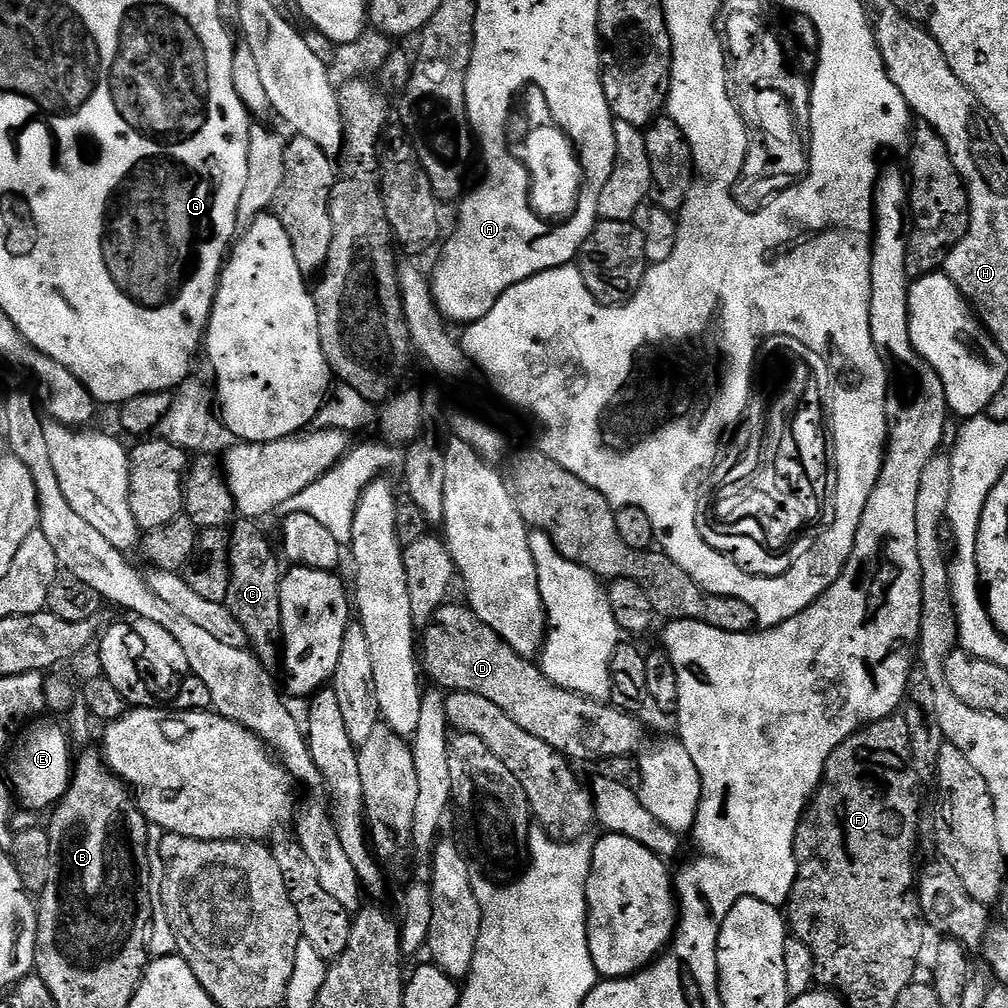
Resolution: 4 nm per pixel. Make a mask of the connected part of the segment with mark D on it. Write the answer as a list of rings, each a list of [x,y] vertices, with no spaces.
[[[445,603],[432,616],[432,621],[426,625],[422,632],[422,643],[418,648],[418,656],[422,661],[422,672],[425,677],[433,680],[432,684],[447,690],[449,693],[469,692],[470,694],[482,694],[482,698],[494,702],[498,710],[510,714],[526,734],[534,734],[534,738],[542,738],[546,746],[550,746],[555,752],[560,752],[568,757],[569,761],[593,760],[599,762],[609,760],[615,756],[632,756],[635,748],[640,744],[640,723],[637,717],[621,712],[619,708],[613,708],[611,703],[591,700],[568,688],[560,688],[552,684],[544,677],[544,671],[539,663],[533,662],[525,656],[519,656],[510,645],[502,642],[482,618],[472,613],[472,609],[463,603]]]

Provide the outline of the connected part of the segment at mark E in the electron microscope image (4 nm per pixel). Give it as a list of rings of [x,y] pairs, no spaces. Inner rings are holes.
[[[43,719],[31,721],[17,735],[7,757],[8,773],[6,779],[12,795],[21,809],[43,813],[56,807],[56,803],[66,794],[68,783],[72,781],[73,757],[68,757],[70,736],[56,724],[43,724]],[[45,808],[45,809],[44,809]]]

